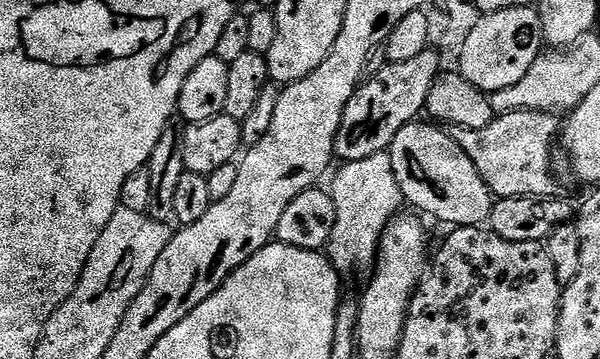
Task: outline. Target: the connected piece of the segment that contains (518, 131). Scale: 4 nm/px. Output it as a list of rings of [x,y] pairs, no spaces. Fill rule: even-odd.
[[[508,111],[505,115],[496,115],[490,125],[486,125],[486,129],[466,129],[465,127],[451,128],[450,134],[457,145],[466,153],[466,157],[470,157],[470,161],[474,161],[474,169],[478,169],[478,173],[482,177],[482,181],[486,181],[486,185],[492,190],[496,199],[509,199],[510,197],[552,197],[557,194],[556,183],[552,180],[552,142],[557,142],[558,132],[561,130],[562,123],[559,118],[551,111]]]

